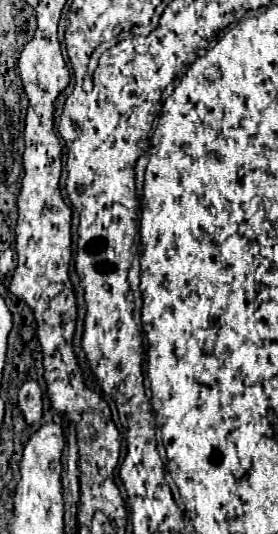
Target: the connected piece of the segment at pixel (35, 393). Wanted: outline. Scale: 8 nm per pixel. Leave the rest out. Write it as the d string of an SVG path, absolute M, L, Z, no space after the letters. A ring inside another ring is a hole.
M28 380L22 384L22 388L18 392L18 406L20 406L28 424L34 424L42 418L42 410L44 410L42 398L44 398L42 388L36 380Z

